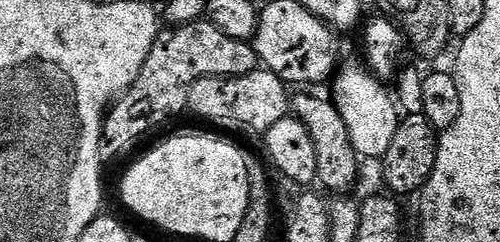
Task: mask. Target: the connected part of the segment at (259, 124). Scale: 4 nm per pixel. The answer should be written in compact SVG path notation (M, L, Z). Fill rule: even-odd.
M249 70L244 76L207 76L194 82L188 99L188 112L196 115L200 120L205 120L208 124L213 124L216 128L221 128L224 131L221 133L245 132L248 136L263 137L264 133L270 130L270 126L274 126L274 122L282 122L282 118L289 115L290 95L288 96L288 92L290 88L281 77L275 76L273 72L259 71Z

